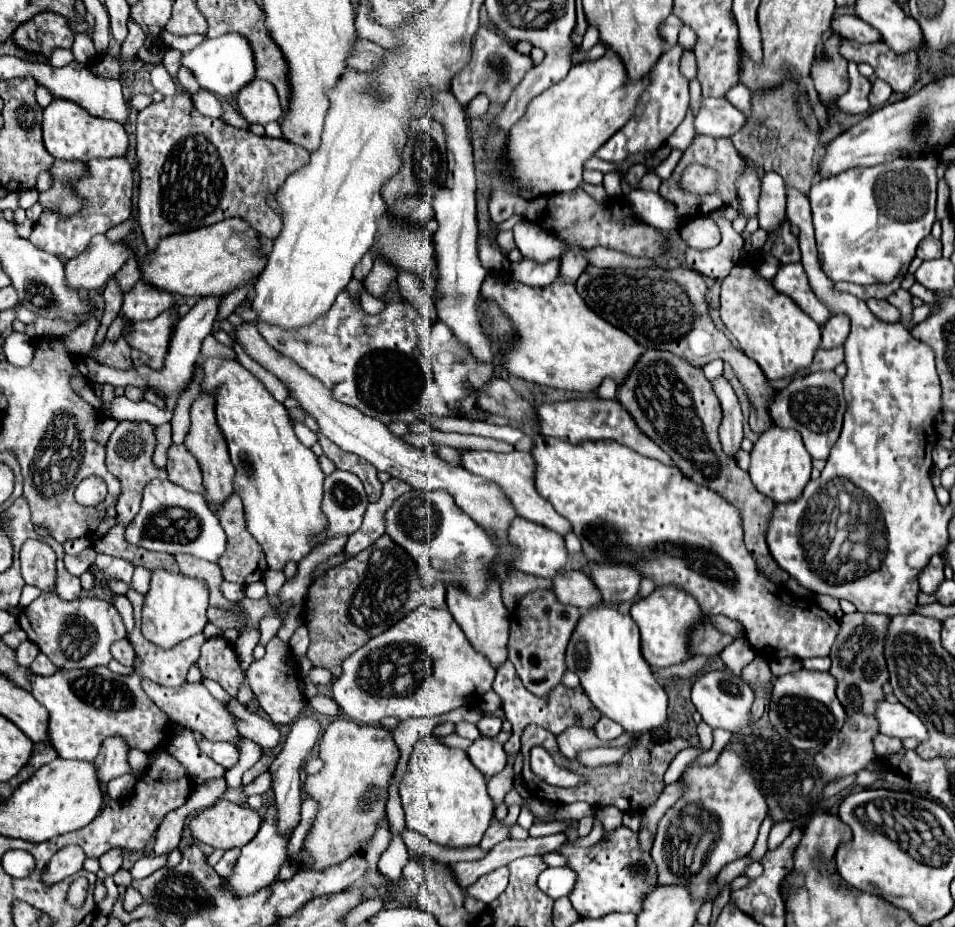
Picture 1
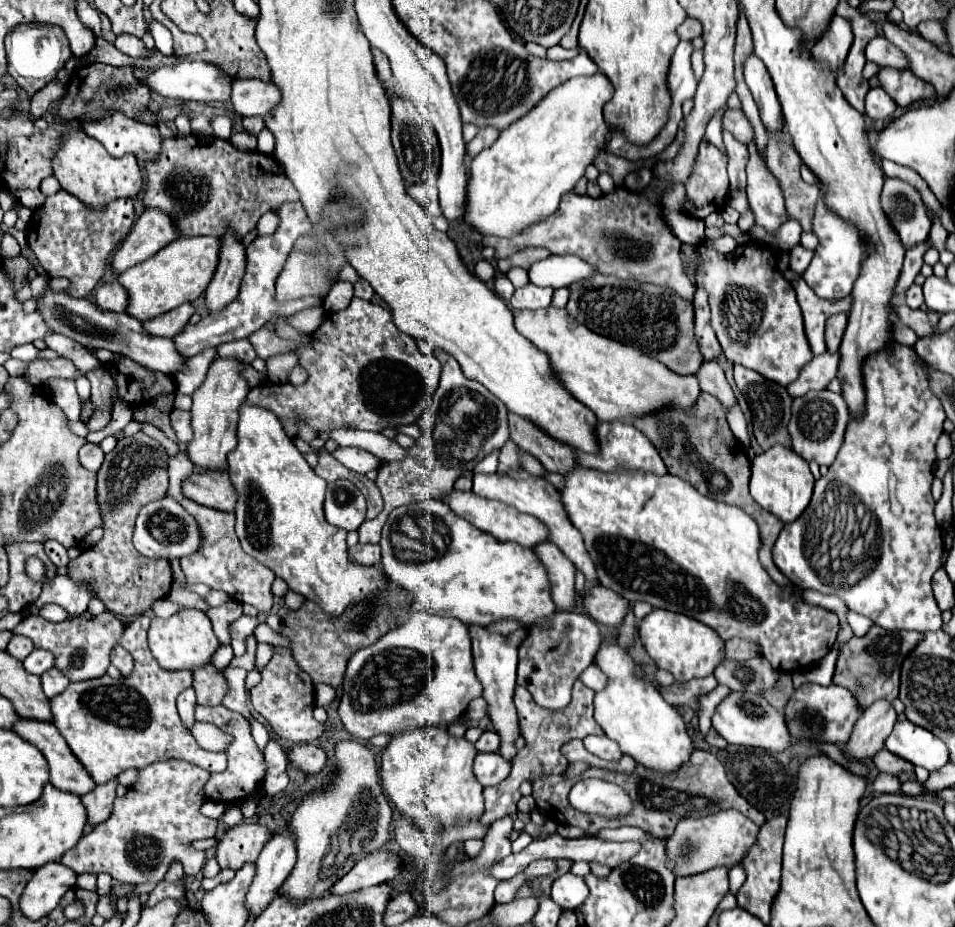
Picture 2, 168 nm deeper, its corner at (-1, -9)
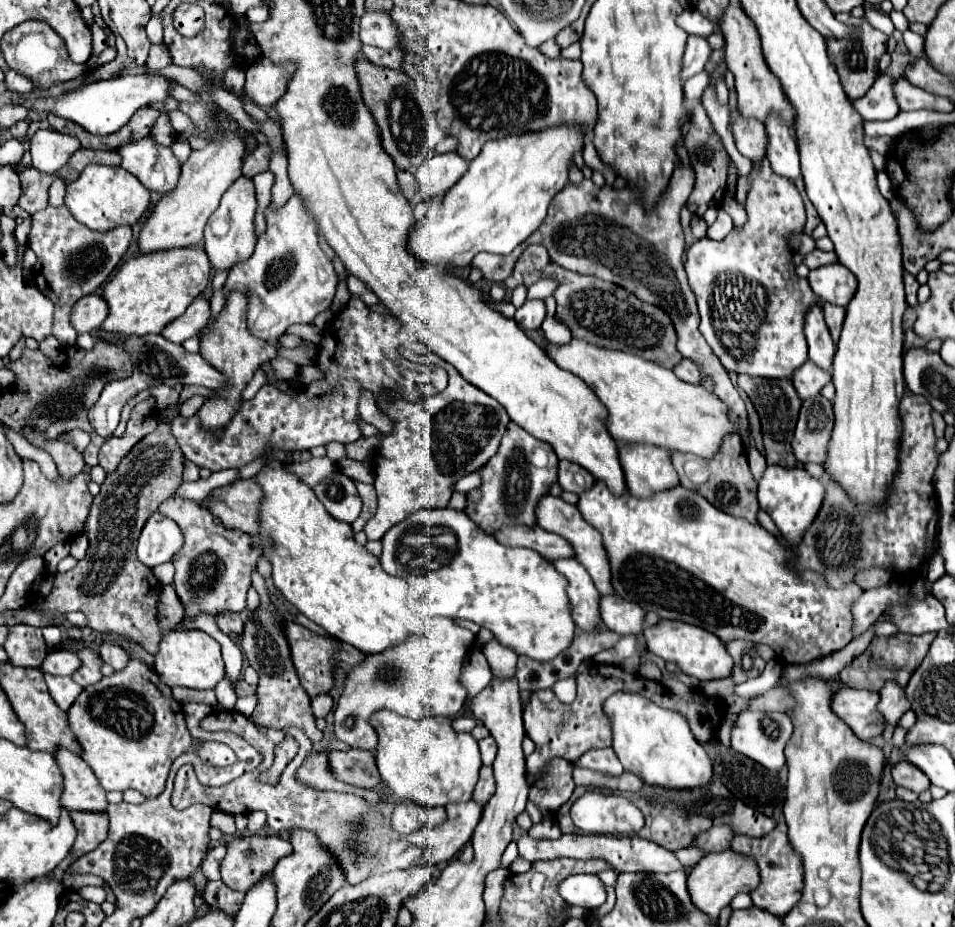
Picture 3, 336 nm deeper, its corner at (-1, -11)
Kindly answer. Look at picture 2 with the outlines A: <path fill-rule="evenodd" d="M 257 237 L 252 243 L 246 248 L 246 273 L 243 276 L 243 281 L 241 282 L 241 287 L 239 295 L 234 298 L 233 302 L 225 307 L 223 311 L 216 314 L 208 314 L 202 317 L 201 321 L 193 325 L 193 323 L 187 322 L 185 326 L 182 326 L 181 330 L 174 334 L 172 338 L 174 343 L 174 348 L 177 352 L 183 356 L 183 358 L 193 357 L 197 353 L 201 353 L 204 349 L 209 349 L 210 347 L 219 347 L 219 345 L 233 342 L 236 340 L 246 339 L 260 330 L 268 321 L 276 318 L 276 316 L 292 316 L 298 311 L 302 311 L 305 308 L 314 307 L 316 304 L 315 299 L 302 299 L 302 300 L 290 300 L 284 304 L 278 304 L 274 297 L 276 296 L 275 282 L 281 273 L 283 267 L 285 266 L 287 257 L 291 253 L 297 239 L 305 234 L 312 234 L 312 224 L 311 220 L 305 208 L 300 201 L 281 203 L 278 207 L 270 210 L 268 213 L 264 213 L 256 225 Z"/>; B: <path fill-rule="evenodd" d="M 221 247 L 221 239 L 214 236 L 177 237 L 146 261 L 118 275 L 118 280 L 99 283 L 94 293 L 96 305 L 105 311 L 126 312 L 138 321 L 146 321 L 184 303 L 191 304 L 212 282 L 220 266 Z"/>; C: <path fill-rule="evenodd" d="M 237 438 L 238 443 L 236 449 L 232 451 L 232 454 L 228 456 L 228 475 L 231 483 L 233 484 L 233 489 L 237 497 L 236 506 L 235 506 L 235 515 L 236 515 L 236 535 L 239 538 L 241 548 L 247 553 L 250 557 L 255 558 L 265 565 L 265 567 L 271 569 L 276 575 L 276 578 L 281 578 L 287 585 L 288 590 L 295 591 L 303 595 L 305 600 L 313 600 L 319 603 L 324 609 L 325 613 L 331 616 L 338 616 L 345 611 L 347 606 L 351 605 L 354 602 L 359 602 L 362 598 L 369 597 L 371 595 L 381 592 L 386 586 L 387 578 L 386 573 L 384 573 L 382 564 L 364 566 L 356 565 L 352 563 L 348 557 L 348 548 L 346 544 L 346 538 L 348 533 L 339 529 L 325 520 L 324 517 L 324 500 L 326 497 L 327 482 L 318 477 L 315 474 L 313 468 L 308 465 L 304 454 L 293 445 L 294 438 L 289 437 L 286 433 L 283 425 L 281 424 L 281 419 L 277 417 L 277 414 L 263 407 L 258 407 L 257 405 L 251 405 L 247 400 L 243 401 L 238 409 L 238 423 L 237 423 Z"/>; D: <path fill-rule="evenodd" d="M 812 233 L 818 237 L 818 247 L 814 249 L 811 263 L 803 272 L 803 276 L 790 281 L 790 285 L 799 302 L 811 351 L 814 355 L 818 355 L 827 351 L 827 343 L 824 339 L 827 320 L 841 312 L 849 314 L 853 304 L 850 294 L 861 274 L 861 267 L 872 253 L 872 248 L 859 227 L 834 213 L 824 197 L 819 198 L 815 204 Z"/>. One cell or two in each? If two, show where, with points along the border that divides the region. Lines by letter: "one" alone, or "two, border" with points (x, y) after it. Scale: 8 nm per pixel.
A: two, border (273, 209), (278, 220), (276, 228), (270, 234), (257, 236)
B: two, border (118, 280), (128, 293), (126, 311)
C: one
D: two, border (802, 276), (806, 284), (818, 296), (823, 298), (840, 298), (849, 294)

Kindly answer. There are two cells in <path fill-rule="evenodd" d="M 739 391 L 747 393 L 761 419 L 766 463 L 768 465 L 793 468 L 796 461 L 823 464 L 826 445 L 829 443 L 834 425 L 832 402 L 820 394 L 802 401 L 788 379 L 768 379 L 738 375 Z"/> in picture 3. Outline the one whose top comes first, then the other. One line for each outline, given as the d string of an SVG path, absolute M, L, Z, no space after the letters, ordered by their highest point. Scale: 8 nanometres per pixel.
M746 374L738 375L739 391L747 393L753 402L761 419L763 430L763 443L765 445L766 463L768 465L793 468L796 465L796 458L793 456L791 440L793 439L795 427L798 421L798 414L802 406L802 400L795 390L791 378L768 379L764 377L750 377Z
M820 394L802 401L791 448L796 461L823 464L826 445L833 431L832 402Z

